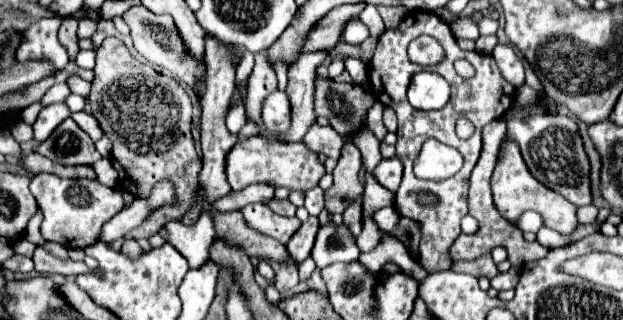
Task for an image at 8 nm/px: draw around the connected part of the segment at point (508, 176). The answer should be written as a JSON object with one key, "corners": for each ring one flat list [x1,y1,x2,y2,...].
{"corners":[[508,142,504,146,504,156,502,160,496,164,494,168,494,174,492,174,492,180,490,180,490,188,492,188,492,200,494,200,494,206,498,208,498,212,510,222,516,226,518,218,522,216,522,212,526,210,534,210,538,214,542,214,544,222,548,228,568,236,576,230,578,226,578,220,576,220,576,206,570,204,564,196,560,196,558,192,546,188,544,184,540,184,526,168,522,156,520,156,520,150,518,146,512,142]]}

